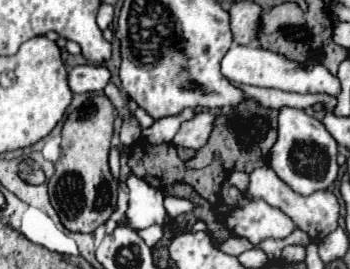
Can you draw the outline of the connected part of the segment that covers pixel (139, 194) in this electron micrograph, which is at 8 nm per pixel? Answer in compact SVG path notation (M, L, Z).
M129 175L127 189L129 205L123 219L125 225L133 229L145 229L155 223L165 223L167 211L163 207L163 193L159 189L147 187L147 183L135 179L135 175Z

